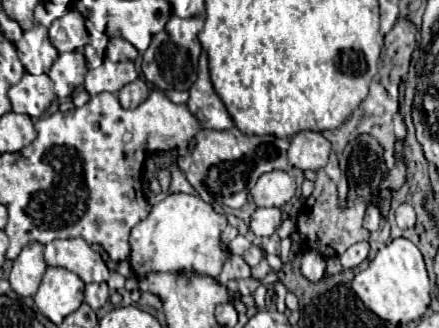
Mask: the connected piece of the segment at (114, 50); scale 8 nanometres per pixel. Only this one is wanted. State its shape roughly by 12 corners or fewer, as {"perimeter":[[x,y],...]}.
{"perimeter":[[111,38],[105,56],[111,62],[135,60],[137,50],[123,38]]}

